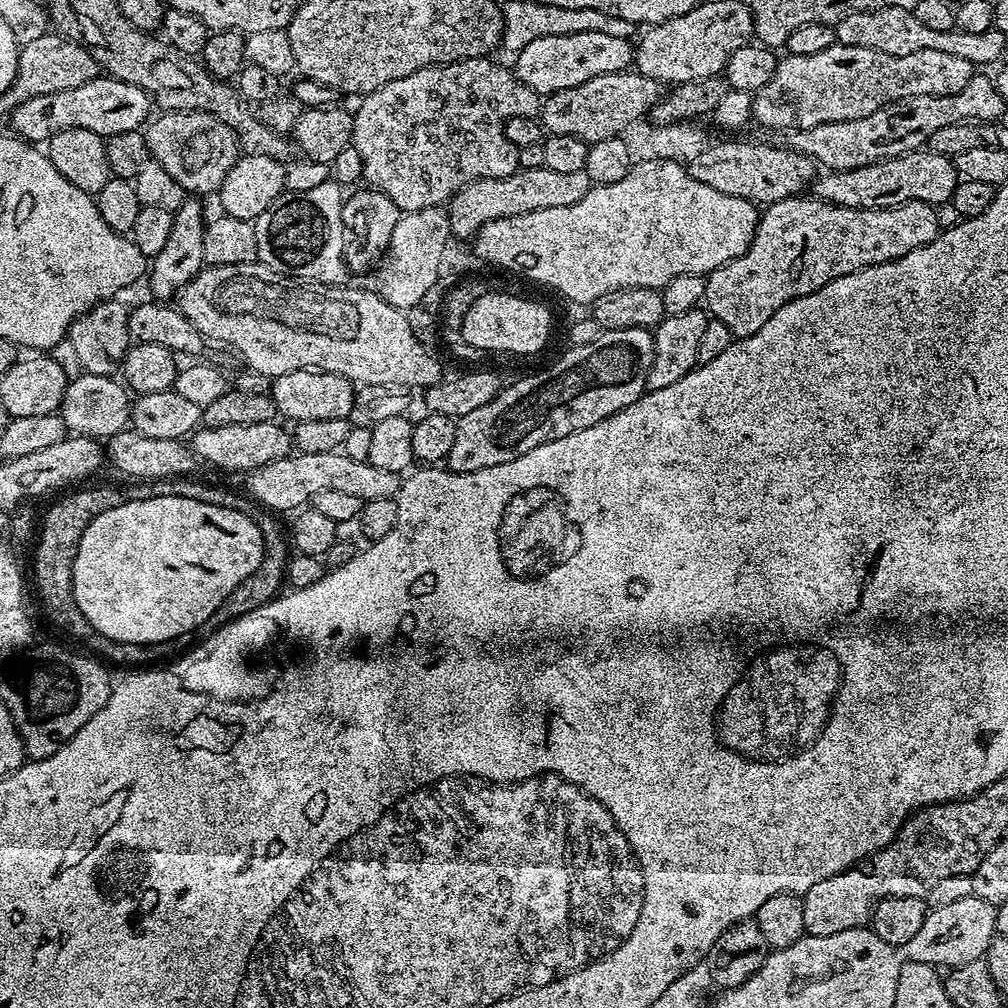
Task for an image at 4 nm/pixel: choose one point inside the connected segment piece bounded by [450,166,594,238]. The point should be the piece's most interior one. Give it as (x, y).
(527, 190)

